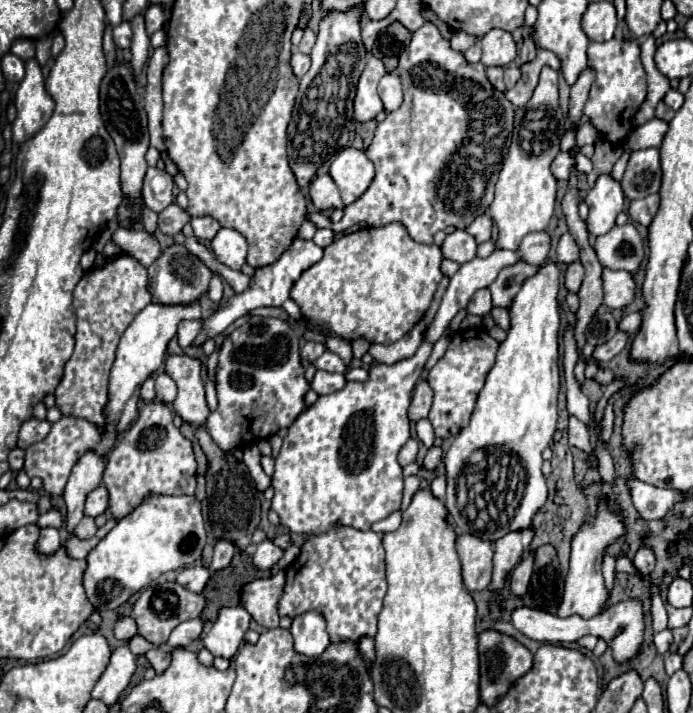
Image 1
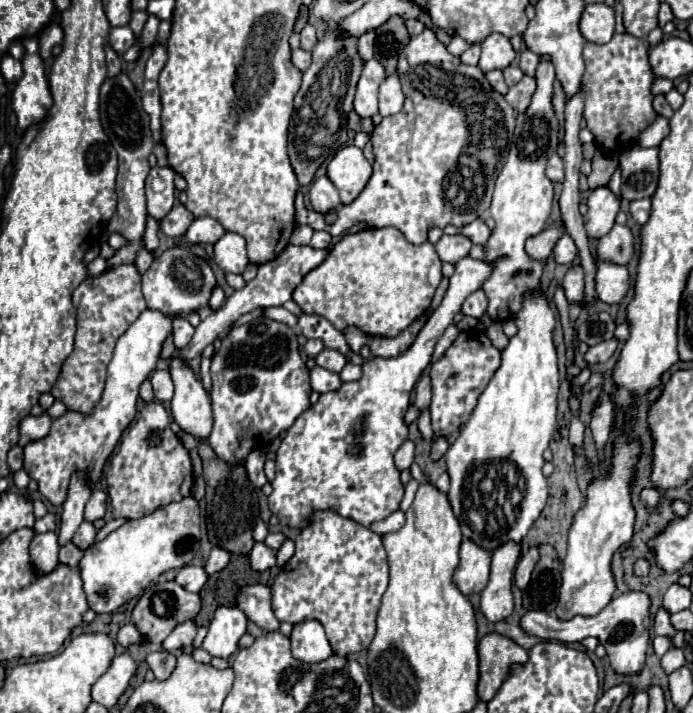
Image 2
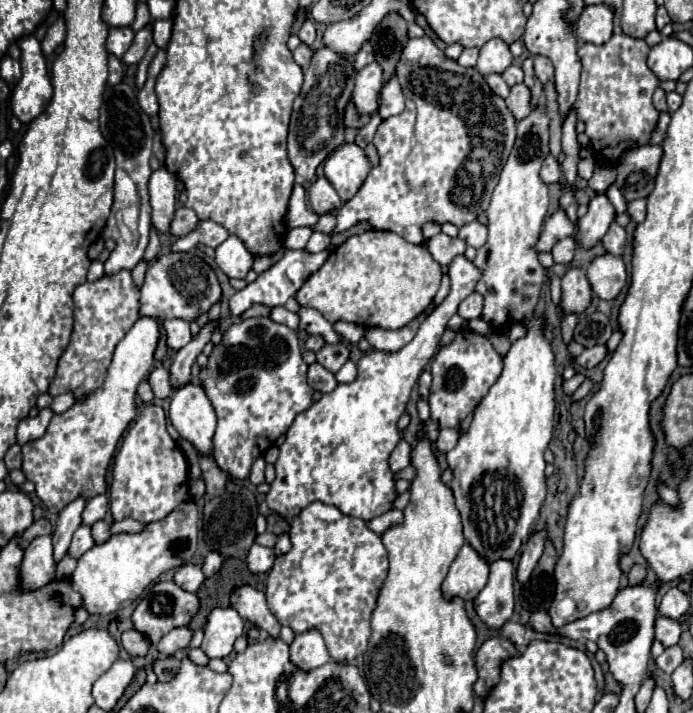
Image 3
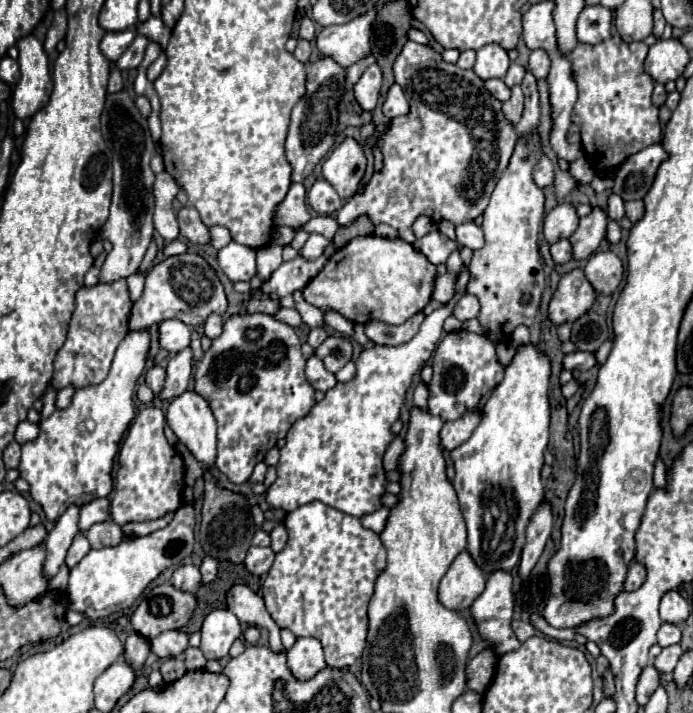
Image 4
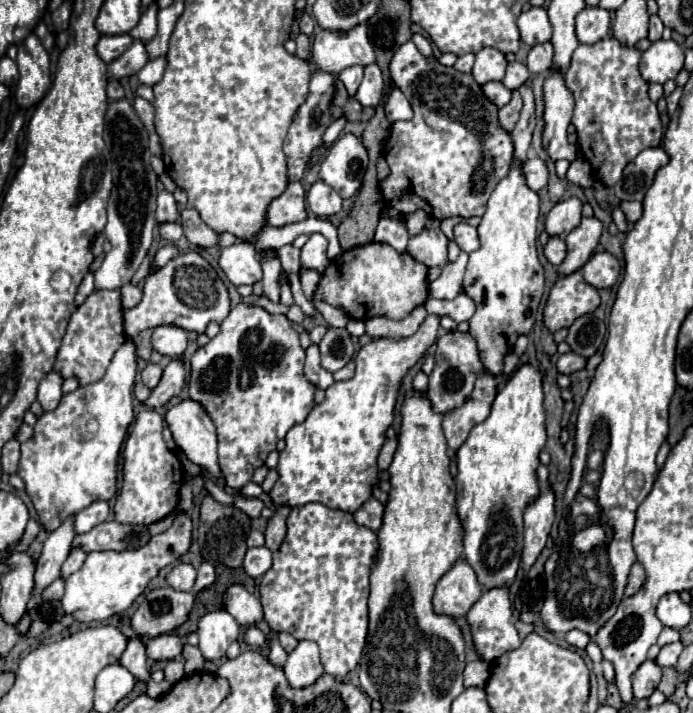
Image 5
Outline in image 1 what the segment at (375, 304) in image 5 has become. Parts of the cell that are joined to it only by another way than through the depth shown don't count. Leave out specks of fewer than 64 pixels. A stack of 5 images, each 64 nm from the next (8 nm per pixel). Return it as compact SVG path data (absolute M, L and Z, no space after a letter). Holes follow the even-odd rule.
M398 222L382 228L364 228L346 236L340 236L330 246L324 248L324 258L310 266L300 280L292 286L290 298L300 306L302 316L314 324L328 328L344 340L364 338L368 342L392 344L400 340L428 310L438 282L442 254L438 246L426 246L414 242L406 228Z

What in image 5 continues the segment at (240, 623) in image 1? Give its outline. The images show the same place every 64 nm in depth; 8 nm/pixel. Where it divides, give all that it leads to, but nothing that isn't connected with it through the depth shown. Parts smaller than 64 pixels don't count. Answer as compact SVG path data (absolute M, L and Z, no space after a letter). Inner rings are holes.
M226 610L208 612L198 622L198 636L200 636L200 652L206 660L220 660L228 646L238 638L240 626Z

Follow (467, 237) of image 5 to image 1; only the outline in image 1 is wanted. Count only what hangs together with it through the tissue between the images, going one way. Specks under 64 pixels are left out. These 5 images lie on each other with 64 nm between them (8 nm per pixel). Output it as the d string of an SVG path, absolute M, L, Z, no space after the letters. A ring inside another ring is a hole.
M488 214L478 216L478 218L466 228L466 232L472 234L478 244L490 240L490 238L492 238L492 220L490 220L490 216L488 216Z

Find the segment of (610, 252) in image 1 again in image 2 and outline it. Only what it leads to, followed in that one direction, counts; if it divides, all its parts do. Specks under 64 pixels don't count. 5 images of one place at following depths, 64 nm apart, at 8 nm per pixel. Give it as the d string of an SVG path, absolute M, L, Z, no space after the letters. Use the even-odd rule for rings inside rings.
M614 224L612 230L598 240L598 260L628 264L634 254L634 240L628 226Z

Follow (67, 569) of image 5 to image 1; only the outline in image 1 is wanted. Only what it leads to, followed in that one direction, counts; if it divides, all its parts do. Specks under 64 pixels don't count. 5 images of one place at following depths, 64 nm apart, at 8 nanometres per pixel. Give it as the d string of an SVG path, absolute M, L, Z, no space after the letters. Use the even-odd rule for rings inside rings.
M84 516L82 520L80 520L80 524L76 526L76 530L74 530L74 534L80 538L80 540L88 540L88 538L92 538L94 534L96 534L96 524L94 524L94 518L90 518L90 516Z

